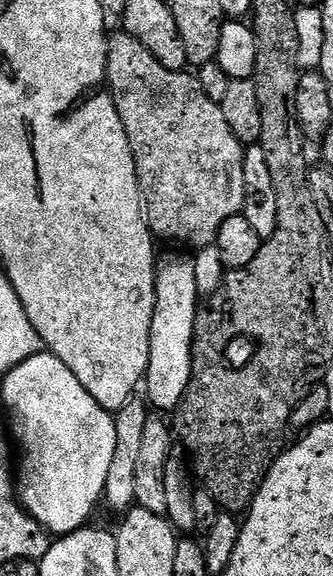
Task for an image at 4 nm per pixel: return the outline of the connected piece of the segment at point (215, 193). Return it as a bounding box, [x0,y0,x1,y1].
[107,31,246,251]

